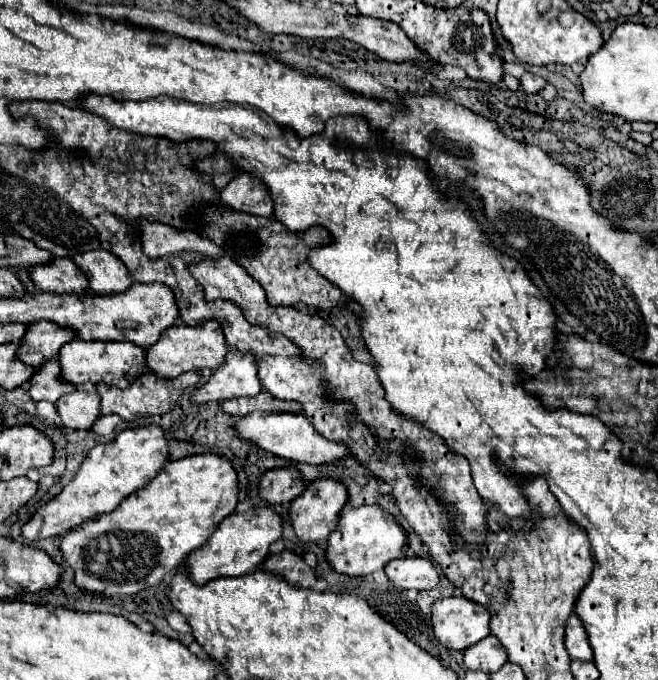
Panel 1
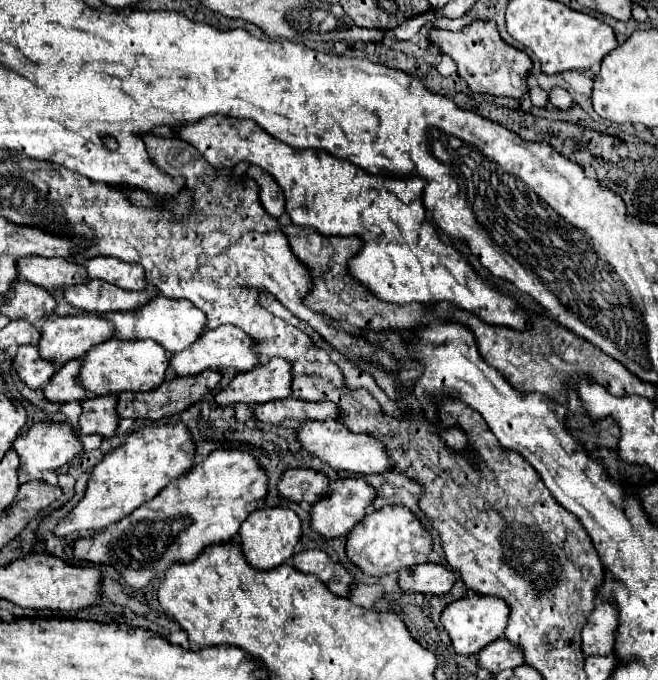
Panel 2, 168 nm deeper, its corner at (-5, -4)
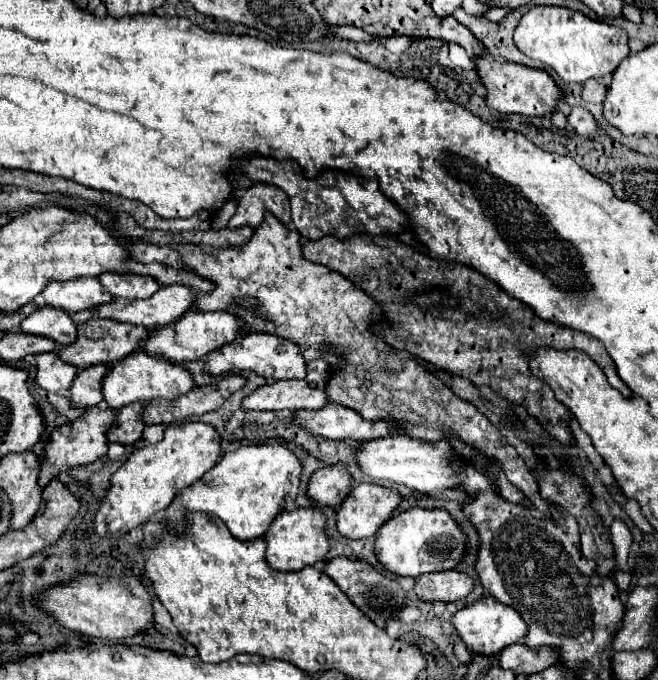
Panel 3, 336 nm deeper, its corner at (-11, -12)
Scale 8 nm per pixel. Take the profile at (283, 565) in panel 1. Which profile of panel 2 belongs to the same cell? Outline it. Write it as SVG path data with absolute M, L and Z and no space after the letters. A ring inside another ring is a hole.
M322 550L298 552L292 556L292 566L298 572L318 576L318 580L324 582L330 588L330 592L334 592L338 596L348 596L352 576L340 564L332 562L326 552L322 552Z

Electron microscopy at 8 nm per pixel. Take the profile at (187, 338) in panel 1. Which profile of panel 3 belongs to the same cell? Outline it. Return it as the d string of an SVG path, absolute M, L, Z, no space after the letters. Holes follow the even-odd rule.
M250 332L244 340L240 340L240 344L228 344L228 348L220 348L220 352L212 352L212 356L208 356L204 370L212 376L226 376L240 370L252 370L270 382L290 380L290 378L300 380L306 376L306 360L302 356L302 350L294 346L292 340L268 332Z

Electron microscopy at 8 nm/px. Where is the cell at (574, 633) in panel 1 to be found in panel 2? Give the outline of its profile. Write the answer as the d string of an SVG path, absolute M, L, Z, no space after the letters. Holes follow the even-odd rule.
M598 602L582 628L582 652L586 656L606 656L614 648L614 628L618 610L610 602Z

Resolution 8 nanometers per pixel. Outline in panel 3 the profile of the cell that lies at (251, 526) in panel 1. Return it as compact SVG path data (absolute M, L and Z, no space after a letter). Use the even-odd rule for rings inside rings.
M296 508L290 512L280 512L266 532L266 560L276 570L300 570L324 560L330 550L330 540L326 536L326 516L314 508Z

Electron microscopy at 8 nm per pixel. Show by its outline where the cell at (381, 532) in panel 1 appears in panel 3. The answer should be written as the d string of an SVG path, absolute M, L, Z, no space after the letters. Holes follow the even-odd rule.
M412 508L392 516L380 530L376 540L378 560L386 570L398 576L418 578L426 572L452 570L464 558L466 534L444 508Z

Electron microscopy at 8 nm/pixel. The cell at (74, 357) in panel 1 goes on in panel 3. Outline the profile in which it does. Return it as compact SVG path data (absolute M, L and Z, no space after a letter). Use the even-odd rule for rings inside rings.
M134 352L126 356L122 362L114 364L108 376L104 376L102 380L102 394L112 410L120 410L132 402L148 402L154 398L176 400L178 396L188 394L192 388L194 388L194 378L186 368L172 364L164 358L148 356L144 352Z

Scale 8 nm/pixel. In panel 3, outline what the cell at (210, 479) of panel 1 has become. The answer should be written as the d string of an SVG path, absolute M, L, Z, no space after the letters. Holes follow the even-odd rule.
M244 446L236 452L224 454L210 472L206 472L196 484L188 486L180 496L176 496L176 500L164 512L164 520L182 532L186 512L206 512L218 516L238 540L262 538L274 518L284 510L284 504L296 500L300 474L302 464L286 446Z

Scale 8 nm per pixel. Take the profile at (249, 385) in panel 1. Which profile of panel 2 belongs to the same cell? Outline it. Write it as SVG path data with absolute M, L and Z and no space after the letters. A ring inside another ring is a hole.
M270 358L262 366L254 366L248 372L238 372L232 382L220 390L214 402L226 404L262 404L290 396L290 362L282 358Z

